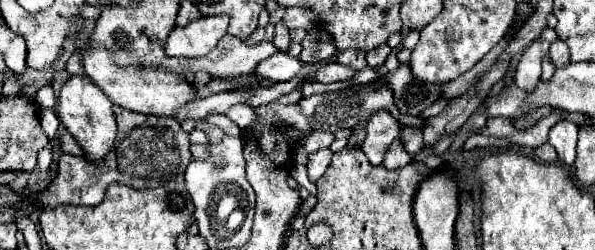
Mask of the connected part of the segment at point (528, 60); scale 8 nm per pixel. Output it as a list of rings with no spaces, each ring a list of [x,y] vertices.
[[[544,29],[540,39],[536,39],[524,53],[516,69],[514,83],[526,91],[532,91],[534,85],[540,81],[540,63],[542,55],[548,53],[548,45],[556,39],[556,33],[552,29]]]

